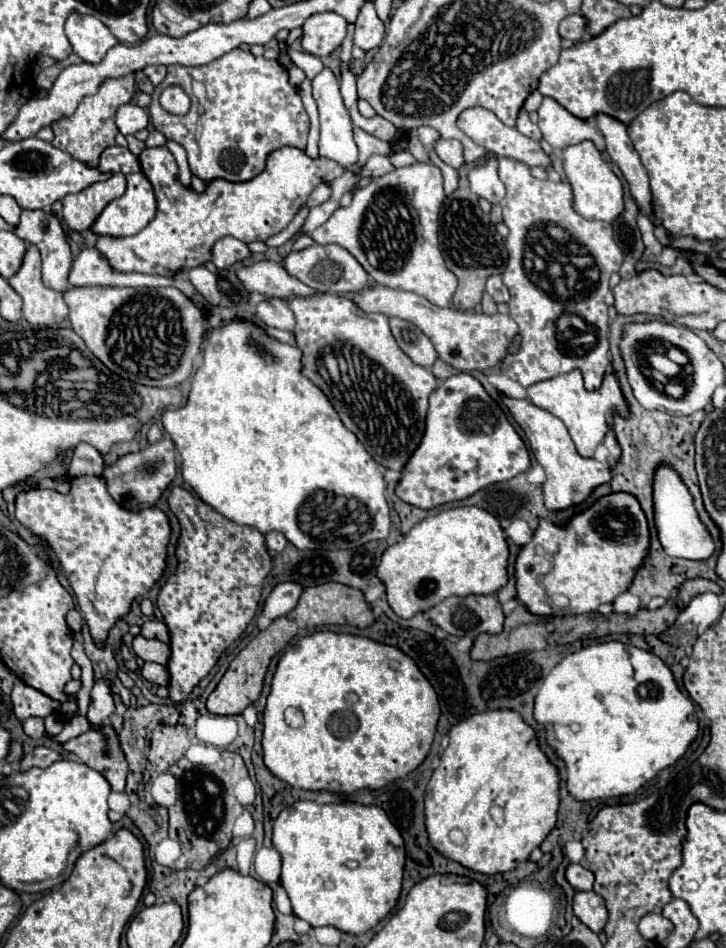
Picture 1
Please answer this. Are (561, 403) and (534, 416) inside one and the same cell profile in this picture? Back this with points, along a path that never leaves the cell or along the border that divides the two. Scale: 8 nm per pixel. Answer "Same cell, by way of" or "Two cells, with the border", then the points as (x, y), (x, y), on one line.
Two cells, with the border (528, 398), (537, 407), (541, 407), (541, 409), (545, 409), (545, 411), (549, 411), (549, 413), (561, 419), (569, 430), (573, 442)

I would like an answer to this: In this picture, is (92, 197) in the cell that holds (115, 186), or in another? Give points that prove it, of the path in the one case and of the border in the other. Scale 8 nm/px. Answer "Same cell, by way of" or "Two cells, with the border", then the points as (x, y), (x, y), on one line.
Same cell, by way of (90, 191)

